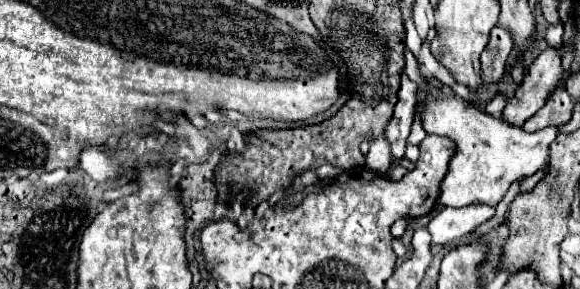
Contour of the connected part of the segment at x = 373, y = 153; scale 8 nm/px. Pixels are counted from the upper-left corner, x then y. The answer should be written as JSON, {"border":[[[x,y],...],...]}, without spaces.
{"border":[[[373,139],[367,153],[367,167],[375,173],[387,173],[391,169],[391,143],[387,139]]]}

